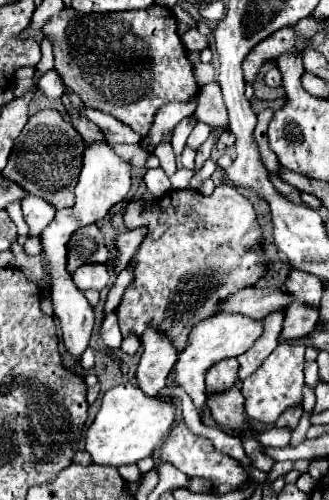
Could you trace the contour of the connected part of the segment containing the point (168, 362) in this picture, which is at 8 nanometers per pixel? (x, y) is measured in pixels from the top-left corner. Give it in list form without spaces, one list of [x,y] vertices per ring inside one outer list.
[[[148,329],[144,333],[144,353],[136,371],[136,381],[140,391],[146,397],[158,397],[160,389],[166,385],[166,375],[174,367],[178,355],[176,349],[172,349],[172,343],[162,333],[156,333],[156,329]]]

